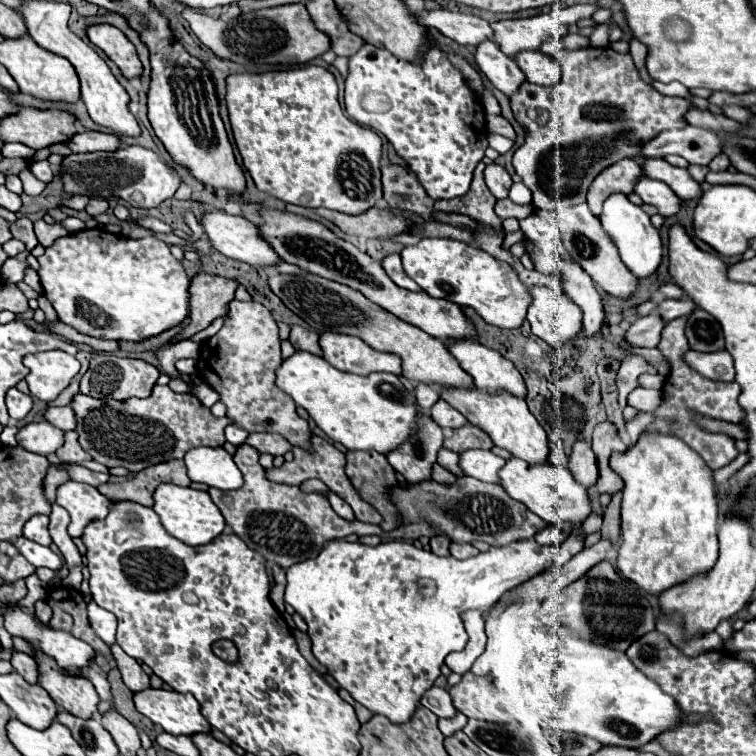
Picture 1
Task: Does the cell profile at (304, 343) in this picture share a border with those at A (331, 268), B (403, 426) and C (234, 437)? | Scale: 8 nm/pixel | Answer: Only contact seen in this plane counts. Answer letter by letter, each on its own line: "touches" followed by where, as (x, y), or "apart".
A: apart
B: touches (310, 353)
C: apart

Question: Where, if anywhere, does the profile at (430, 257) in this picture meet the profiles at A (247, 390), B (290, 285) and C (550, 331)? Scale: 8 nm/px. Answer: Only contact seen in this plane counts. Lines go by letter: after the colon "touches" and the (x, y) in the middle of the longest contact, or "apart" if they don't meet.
A: apart
B: apart
C: touches (530, 303)

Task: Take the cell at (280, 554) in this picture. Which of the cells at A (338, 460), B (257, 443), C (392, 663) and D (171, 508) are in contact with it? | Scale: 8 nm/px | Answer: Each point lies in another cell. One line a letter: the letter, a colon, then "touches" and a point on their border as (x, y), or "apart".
A: touches (278, 484)
B: touches (252, 447)
C: touches (316, 555)
D: touches (218, 508)

